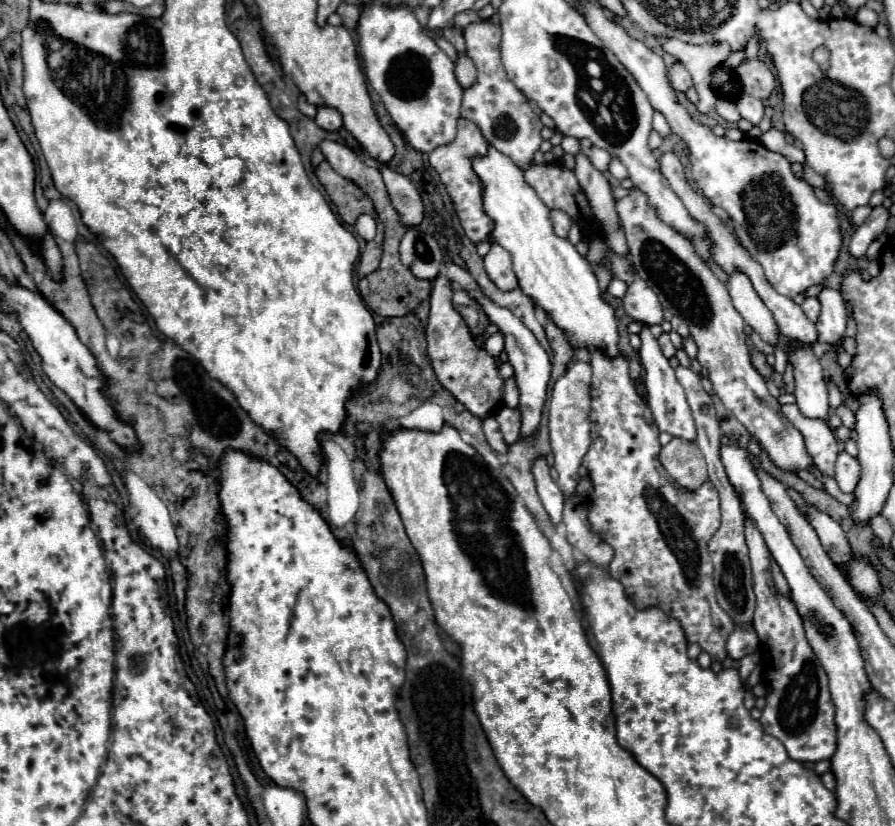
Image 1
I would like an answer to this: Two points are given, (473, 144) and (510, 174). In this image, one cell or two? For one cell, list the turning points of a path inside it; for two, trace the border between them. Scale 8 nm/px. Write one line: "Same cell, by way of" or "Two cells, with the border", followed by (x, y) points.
Two cells, with the border (489, 144), (485, 155), (472, 157), (471, 160), (472, 171), (476, 173), (477, 178), (480, 178), (483, 185), (482, 202)

